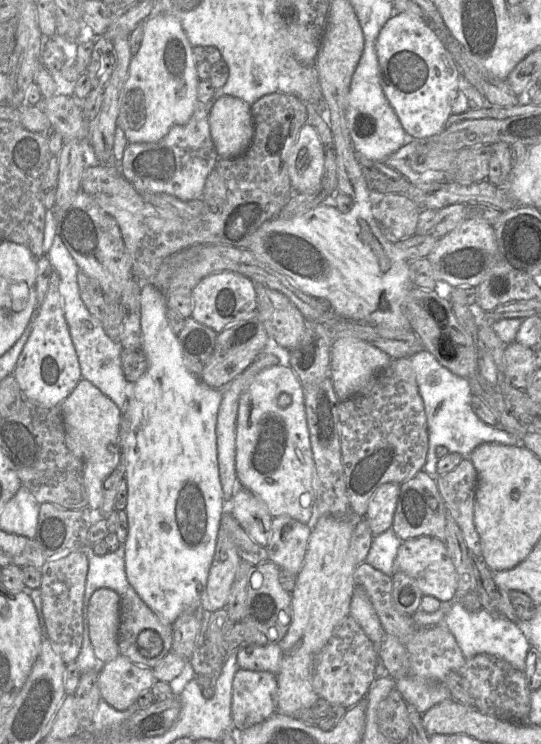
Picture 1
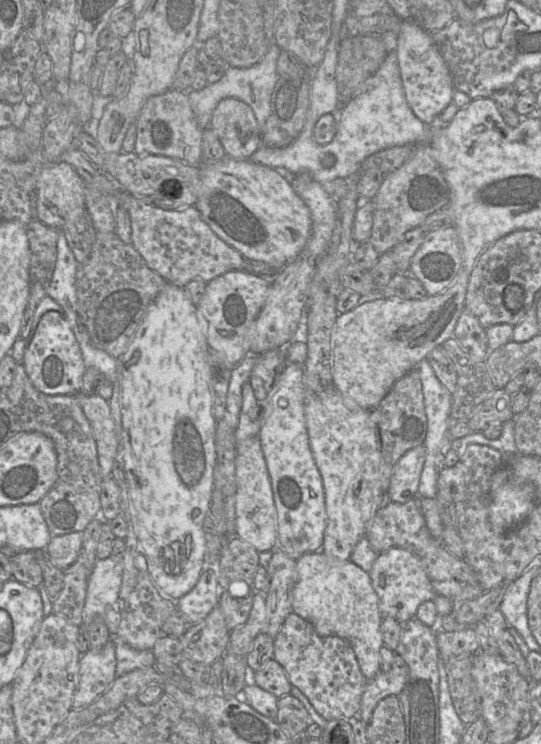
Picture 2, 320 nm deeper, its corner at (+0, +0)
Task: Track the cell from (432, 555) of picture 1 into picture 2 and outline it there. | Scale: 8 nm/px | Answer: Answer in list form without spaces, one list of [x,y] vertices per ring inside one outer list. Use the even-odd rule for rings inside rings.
[[[391,547],[379,553],[369,571],[371,584],[379,598],[379,609],[383,617],[391,617],[406,623],[416,616],[420,604],[434,600],[437,595],[419,558],[401,547]]]

